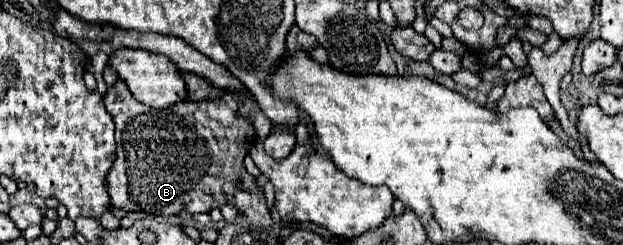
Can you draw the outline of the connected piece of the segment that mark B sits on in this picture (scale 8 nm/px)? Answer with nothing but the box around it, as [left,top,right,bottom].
[103,79,273,229]

